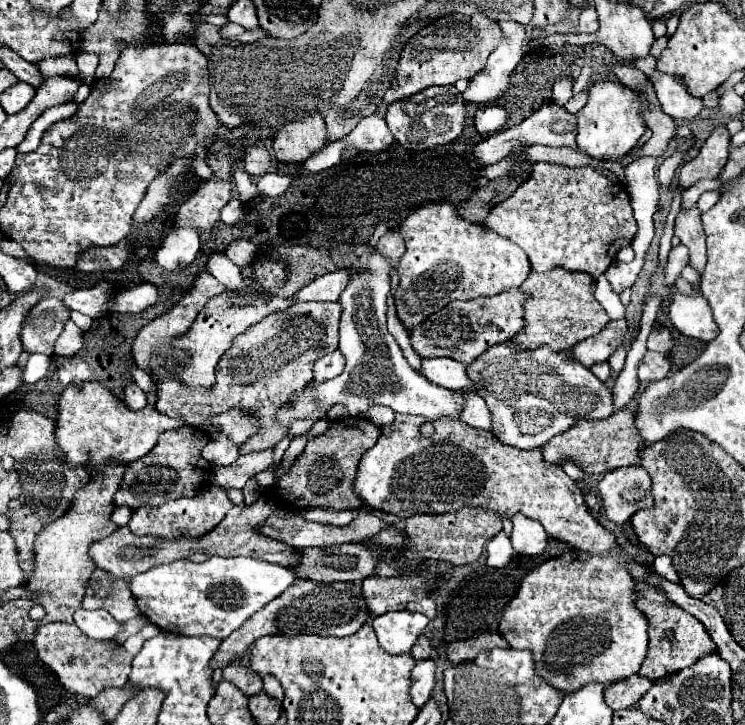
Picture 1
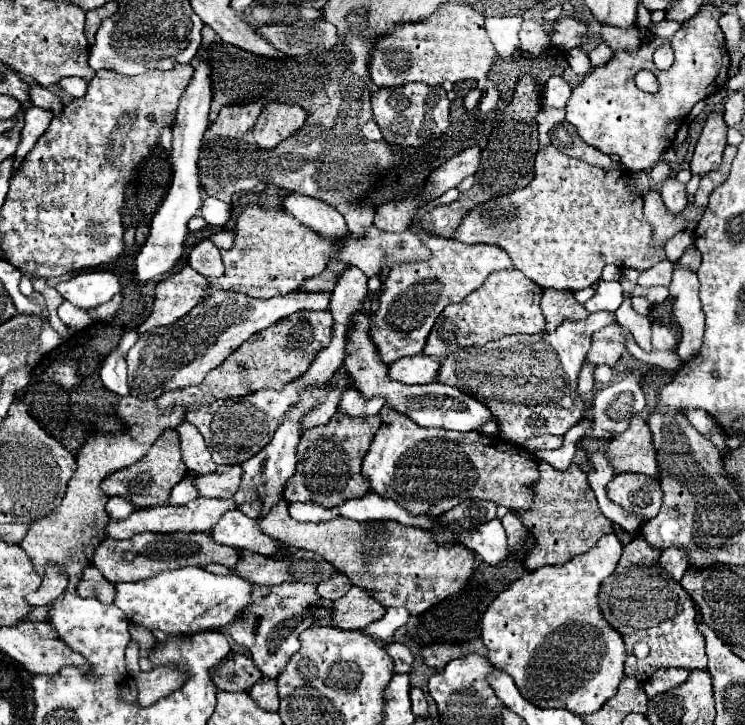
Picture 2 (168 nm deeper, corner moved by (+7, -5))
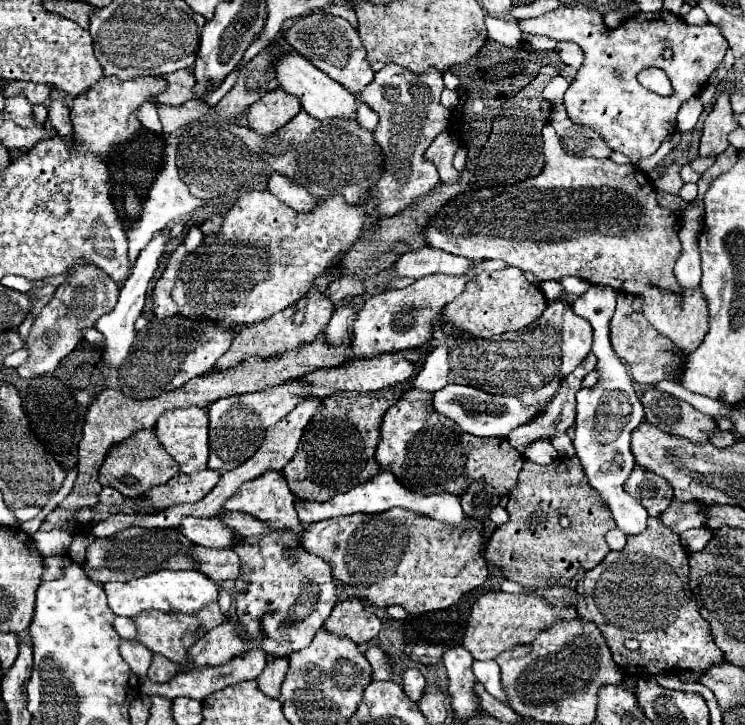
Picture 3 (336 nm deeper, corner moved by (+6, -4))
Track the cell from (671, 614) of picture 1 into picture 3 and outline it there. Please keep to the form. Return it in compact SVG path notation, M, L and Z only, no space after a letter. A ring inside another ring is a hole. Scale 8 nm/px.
M649 517L647 529L637 535L627 535L627 545L621 551L609 551L605 559L591 571L587 571L577 581L577 611L583 621L591 621L603 633L607 647L613 653L613 661L621 667L625 675L633 677L653 677L659 673L683 673L695 671L703 673L715 659L723 659L719 647L715 647L709 631L709 623L699 615L697 603L689 591L689 563L687 553L681 547L679 535L663 527L659 517ZM637 639L639 649L627 651L623 641Z

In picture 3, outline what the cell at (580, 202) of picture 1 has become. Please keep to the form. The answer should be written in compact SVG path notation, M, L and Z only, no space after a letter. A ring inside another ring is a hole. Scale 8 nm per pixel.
M545 125L541 131L541 139L543 139L543 155L545 155L545 167L543 171L533 177L533 179L525 179L519 183L503 183L497 187L487 187L487 189L475 189L475 191L465 191L457 197L453 197L447 205L443 205L435 217L431 217L427 221L425 227L425 235L423 241L427 247L433 249L441 249L447 251L451 255L461 255L467 259L503 259L507 265L519 267L523 271L531 271L539 281L547 281L547 279L561 279L567 275L575 275L583 281L589 281L591 285L603 285L603 287L613 287L617 291L625 291L631 293L635 297L643 299L643 315L647 317L647 321L665 337L673 339L673 343L677 347L681 347L685 353L693 353L705 339L707 331L709 331L709 309L707 309L707 301L701 293L701 289L685 289L677 283L675 275L673 275L673 265L679 257L681 251L681 241L679 241L679 227L681 227L681 219L677 213L663 209L657 199L655 199L655 187L651 183L651 179L641 173L635 165L617 165L611 159L591 159L591 157L571 157L567 153L559 151L559 137L555 133L555 129L551 125Z

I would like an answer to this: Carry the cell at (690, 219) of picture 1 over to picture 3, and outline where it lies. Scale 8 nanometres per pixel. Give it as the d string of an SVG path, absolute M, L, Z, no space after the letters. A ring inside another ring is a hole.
M671 163L671 165L667 165L663 171L661 171L661 175L659 175L659 179L655 179L655 187L659 189L659 191L667 191L667 193L679 193L679 189L681 189L681 185L683 185L683 179L681 179L681 175L679 175L679 165L677 163Z

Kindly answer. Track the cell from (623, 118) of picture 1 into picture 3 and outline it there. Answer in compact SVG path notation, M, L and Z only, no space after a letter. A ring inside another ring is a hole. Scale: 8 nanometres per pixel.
M591 3L559 5L555 11L541 17L521 19L519 29L523 35L573 41L583 49L585 61L565 93L567 115L573 123L603 135L605 143L609 143L613 151L631 157L633 165L639 163L639 159L653 155L661 141L677 129L675 115L681 103L699 95L707 77L723 61L729 47L717 25L689 25L667 9L659 9L651 15L635 13L619 27L609 29L603 23L601 11ZM665 49L673 49L671 59L663 59ZM645 67L659 67L667 73L673 85L671 97L661 97L637 81L637 73Z

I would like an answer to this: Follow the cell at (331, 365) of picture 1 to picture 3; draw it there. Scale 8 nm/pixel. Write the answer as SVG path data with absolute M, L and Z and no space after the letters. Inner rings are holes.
M267 471L255 481L243 483L225 505L227 511L245 511L269 525L269 531L235 543L241 575L235 579L237 621L247 639L263 647L271 657L287 657L307 647L323 627L331 609L339 601L331 567L301 545L303 523L297 519L293 495L279 471Z

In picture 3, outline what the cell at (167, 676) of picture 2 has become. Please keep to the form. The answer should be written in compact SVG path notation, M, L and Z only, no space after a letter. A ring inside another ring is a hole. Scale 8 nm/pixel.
M229 621L211 629L203 639L199 639L189 649L189 657L193 659L193 667L223 665L235 655L245 653L247 649L249 649L249 643L237 629L237 623Z

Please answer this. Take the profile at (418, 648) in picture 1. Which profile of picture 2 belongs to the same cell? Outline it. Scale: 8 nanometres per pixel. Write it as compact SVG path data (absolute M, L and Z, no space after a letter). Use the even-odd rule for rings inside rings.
M386 644L386 650L390 652L390 656L394 658L394 672L396 674L402 674L402 672L410 672L412 668L412 662L414 662L414 656L410 652L410 648L406 644Z

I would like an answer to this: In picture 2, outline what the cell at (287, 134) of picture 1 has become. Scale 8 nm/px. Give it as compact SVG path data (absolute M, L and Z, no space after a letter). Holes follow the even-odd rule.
M270 102L256 120L252 136L260 148L276 148L276 144L298 132L306 118L308 112L300 106Z

